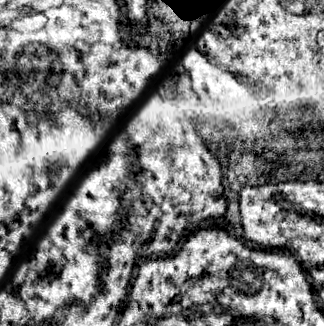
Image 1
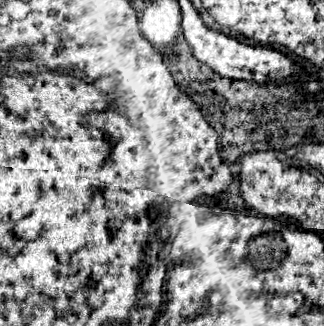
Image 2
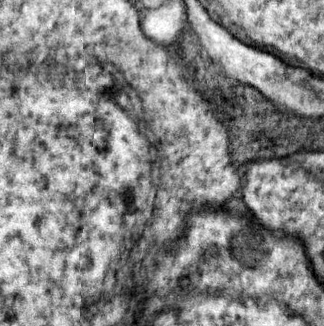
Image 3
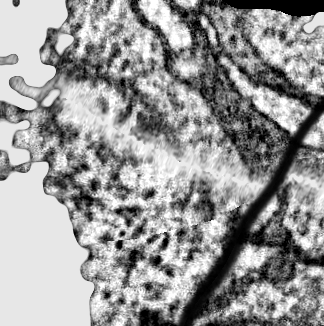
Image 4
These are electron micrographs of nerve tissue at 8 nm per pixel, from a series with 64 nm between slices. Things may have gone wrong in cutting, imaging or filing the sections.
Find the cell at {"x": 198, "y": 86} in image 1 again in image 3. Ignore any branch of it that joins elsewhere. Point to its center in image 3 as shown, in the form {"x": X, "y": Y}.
{"x": 293, "y": 88}

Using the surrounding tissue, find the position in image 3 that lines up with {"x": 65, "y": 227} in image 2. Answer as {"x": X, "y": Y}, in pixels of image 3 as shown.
{"x": 34, "y": 233}

